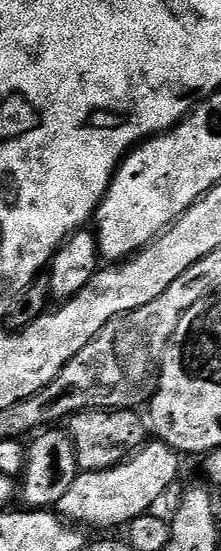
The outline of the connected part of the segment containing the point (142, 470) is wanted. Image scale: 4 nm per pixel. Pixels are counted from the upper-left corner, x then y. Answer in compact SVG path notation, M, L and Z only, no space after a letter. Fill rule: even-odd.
M145 443L139 452L133 452L118 466L97 472L80 472L74 482L70 482L70 490L66 490L54 505L55 511L65 521L89 529L127 526L134 518L155 509L152 507L159 502L160 495L175 482L180 472L180 460L169 444Z

